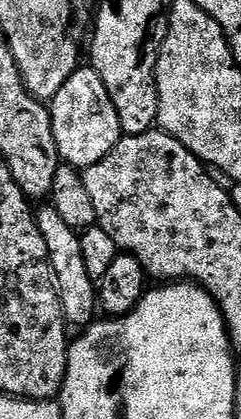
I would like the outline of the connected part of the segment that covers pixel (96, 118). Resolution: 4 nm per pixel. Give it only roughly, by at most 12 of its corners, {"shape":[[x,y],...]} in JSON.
{"shape":[[79,67],[48,103],[65,164],[123,137],[104,79]]}

